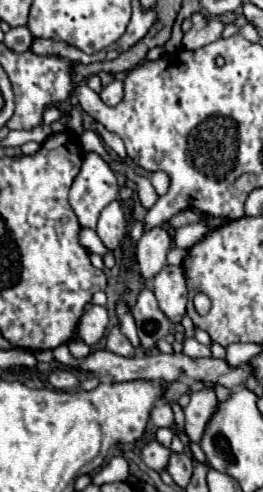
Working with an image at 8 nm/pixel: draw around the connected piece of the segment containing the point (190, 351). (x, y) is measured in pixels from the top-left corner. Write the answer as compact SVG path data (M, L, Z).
M191 337L191 339L185 339L185 341L183 341L183 353L185 353L185 355L189 355L189 357L211 357L209 347L201 345L195 337Z

